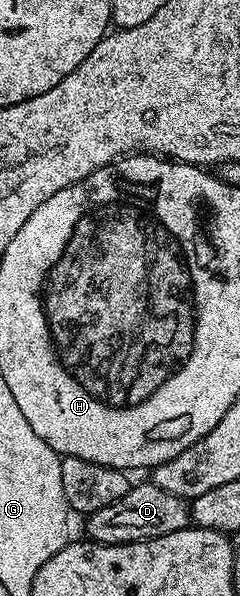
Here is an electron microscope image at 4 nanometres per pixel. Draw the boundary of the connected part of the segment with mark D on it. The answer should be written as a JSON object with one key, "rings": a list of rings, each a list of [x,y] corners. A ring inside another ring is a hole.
{"rings":[[[146,481],[131,486],[130,492],[120,501],[108,505],[104,509],[96,509],[96,513],[85,516],[86,531],[96,543],[139,543],[142,539],[155,539],[168,533],[176,533],[180,529],[191,526],[190,508],[187,500],[178,495],[160,489],[153,481]]]}

